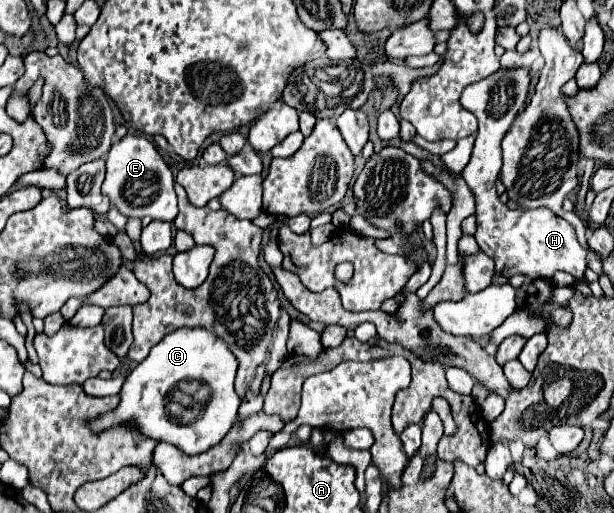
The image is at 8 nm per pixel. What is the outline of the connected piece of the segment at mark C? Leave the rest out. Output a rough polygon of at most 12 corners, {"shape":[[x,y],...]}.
{"shape":[[203,327],[165,335],[91,429],[135,423],[197,455],[241,405]]}

